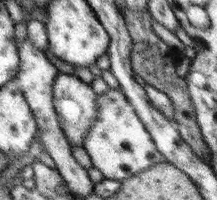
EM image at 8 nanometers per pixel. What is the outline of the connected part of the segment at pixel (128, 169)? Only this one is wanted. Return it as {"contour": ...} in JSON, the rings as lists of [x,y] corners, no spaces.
{"contour":[[[110,88],[98,95],[96,102],[98,102],[98,117],[84,135],[82,144],[92,166],[100,170],[105,179],[123,181],[165,161],[164,156],[158,152],[151,134],[121,90]]]}

